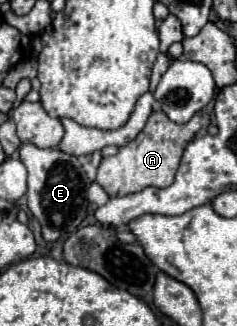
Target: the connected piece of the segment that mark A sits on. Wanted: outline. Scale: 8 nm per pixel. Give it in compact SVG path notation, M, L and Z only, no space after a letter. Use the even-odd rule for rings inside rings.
M154 111L144 125L144 129L138 133L134 141L128 145L120 147L120 151L114 157L102 159L96 175L96 183L110 195L110 197L120 197L128 193L142 191L146 187L168 187L174 181L176 169L180 165L180 157L186 149L186 145L198 137L204 135L210 125L210 117L206 111L196 113L188 123L178 125L170 121L162 111Z

